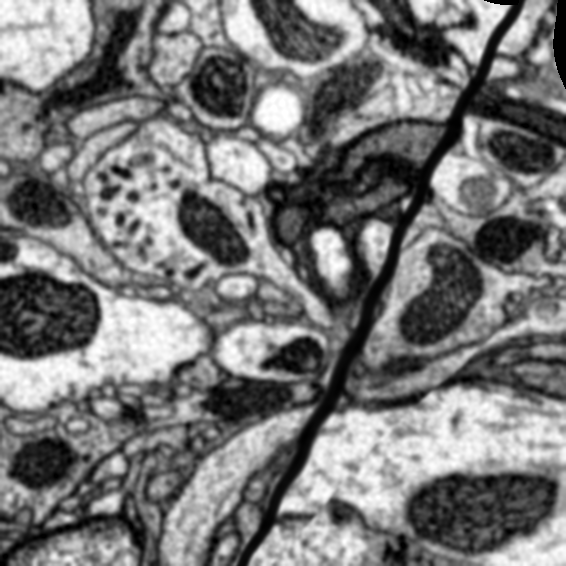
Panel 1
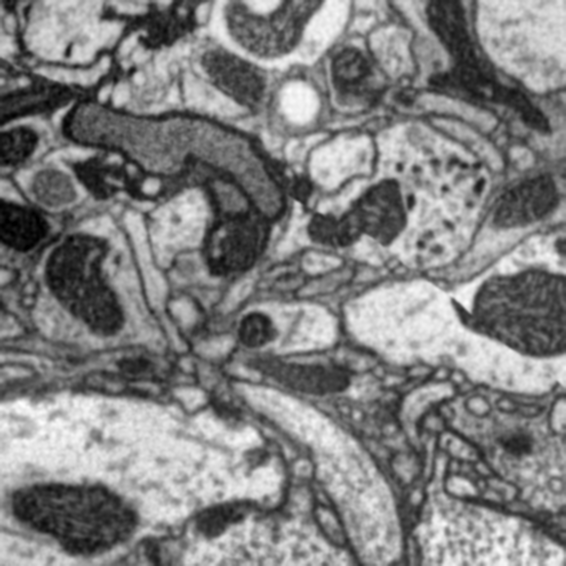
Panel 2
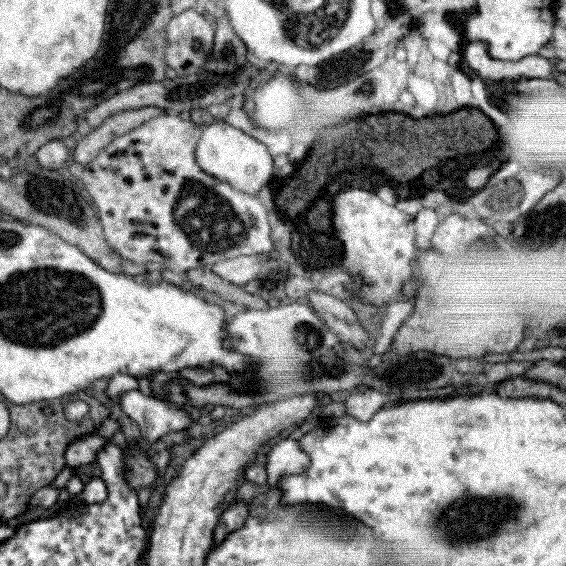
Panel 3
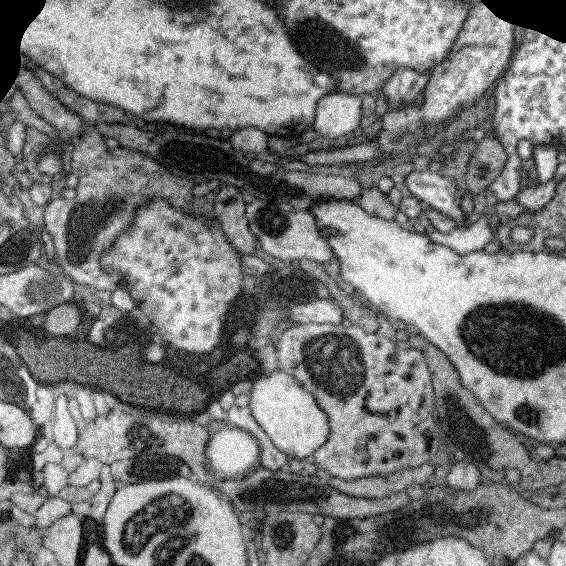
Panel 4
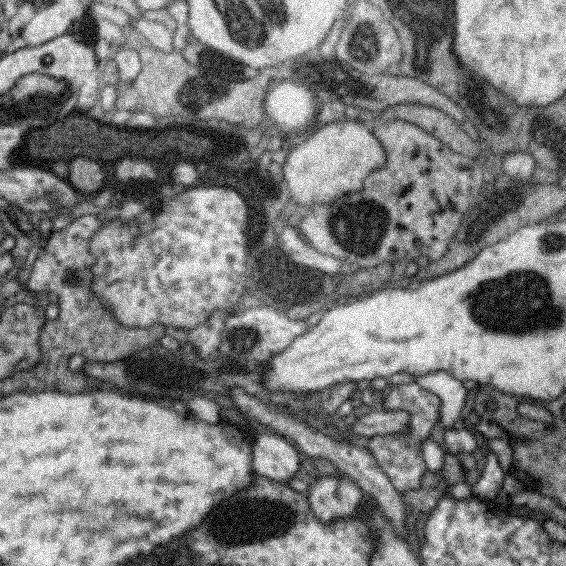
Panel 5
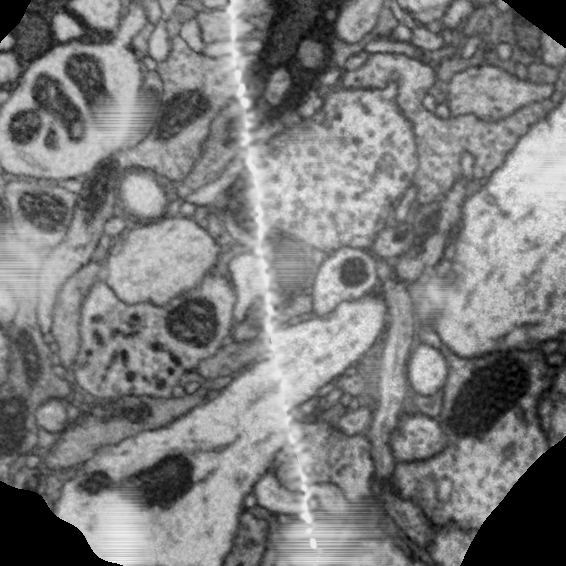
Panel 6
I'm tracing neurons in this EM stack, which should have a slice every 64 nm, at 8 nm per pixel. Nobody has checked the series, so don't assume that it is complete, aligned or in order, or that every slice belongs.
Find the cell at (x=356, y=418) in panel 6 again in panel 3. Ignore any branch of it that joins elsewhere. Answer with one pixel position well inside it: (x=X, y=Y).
(x=155, y=418)

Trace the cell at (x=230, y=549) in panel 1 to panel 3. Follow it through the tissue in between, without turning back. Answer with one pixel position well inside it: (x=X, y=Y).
(x=234, y=516)

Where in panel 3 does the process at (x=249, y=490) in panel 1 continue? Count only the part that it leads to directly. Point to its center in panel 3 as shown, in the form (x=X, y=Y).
(x=258, y=475)

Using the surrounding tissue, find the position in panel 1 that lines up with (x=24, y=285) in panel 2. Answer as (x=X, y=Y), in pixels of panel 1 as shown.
(x=510, y=291)

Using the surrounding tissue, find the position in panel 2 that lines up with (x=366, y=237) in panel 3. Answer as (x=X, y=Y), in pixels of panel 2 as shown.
(x=189, y=231)

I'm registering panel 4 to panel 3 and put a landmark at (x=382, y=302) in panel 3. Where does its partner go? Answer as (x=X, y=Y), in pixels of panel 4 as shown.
(x=196, y=232)

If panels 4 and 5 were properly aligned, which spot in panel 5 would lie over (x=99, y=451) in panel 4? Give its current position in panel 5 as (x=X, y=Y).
(x=164, y=64)

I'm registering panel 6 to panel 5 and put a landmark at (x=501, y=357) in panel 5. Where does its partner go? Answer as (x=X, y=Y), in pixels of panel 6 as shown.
(x=213, y=511)

